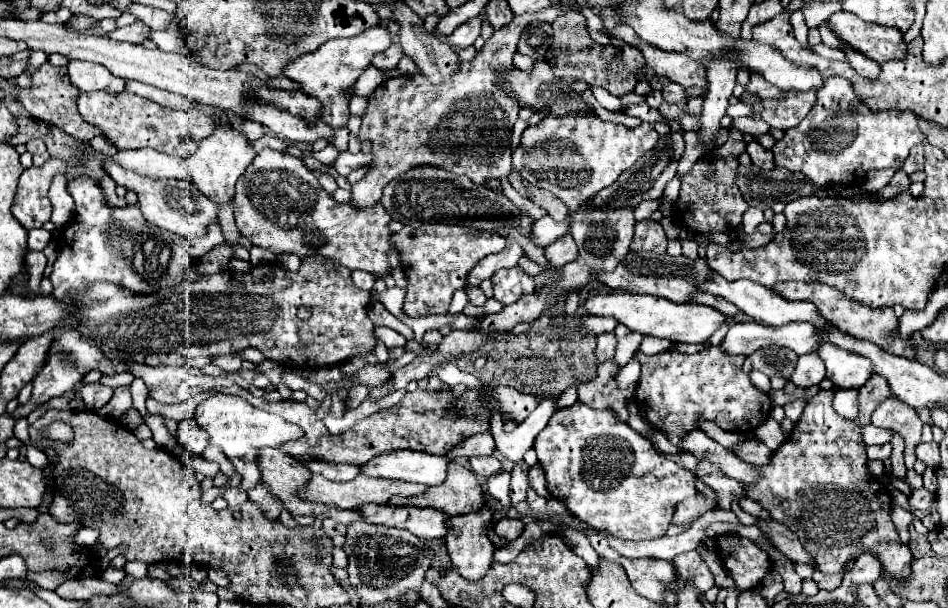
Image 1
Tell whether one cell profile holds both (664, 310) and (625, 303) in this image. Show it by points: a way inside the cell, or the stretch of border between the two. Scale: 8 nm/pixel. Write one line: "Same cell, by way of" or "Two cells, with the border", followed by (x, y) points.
Same cell, by way of (640, 316)

